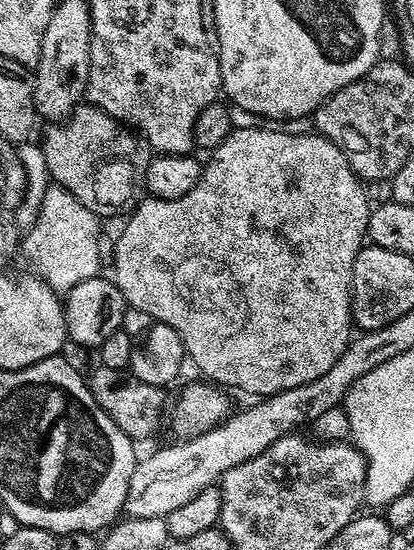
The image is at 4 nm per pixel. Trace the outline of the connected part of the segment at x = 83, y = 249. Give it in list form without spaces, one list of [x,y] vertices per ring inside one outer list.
[[[50,185],[44,195],[36,221],[25,232],[21,240],[21,256],[34,265],[35,274],[45,280],[52,290],[59,295],[64,295],[80,282],[93,279],[101,272],[102,229],[98,223],[100,223],[99,216],[92,213],[86,206],[80,205],[80,201],[73,198],[67,190],[57,185]]]

